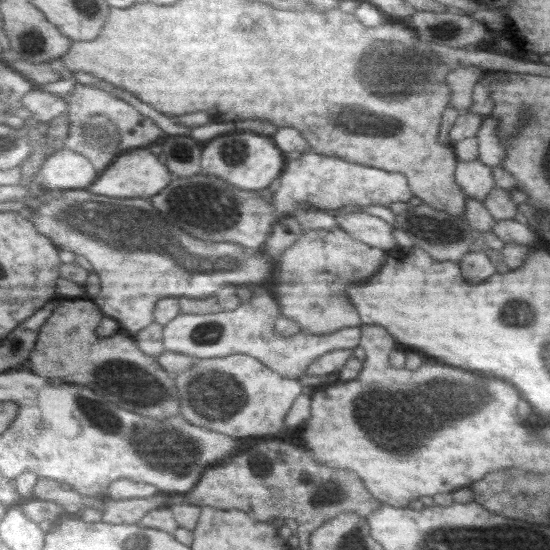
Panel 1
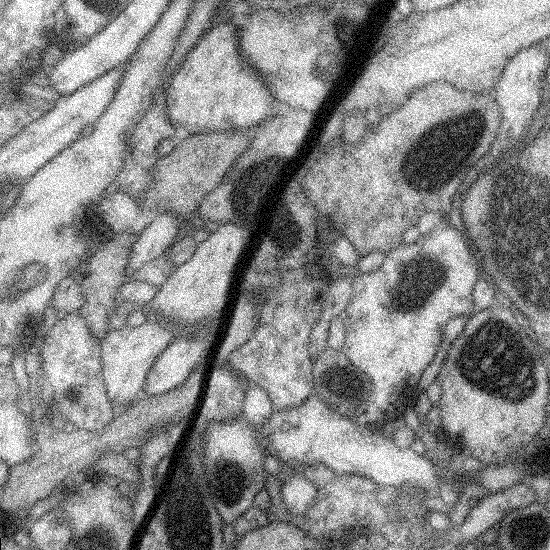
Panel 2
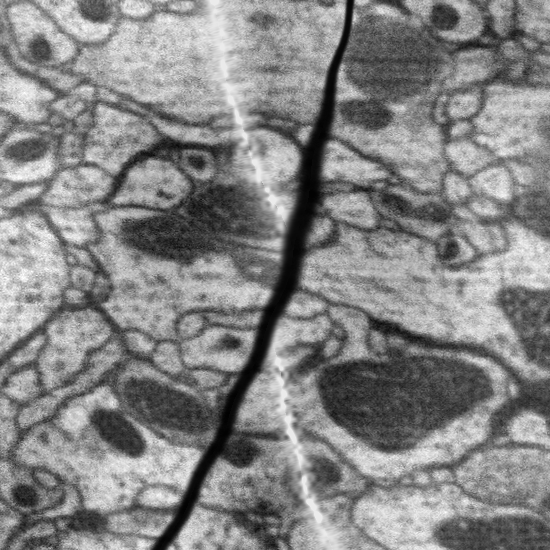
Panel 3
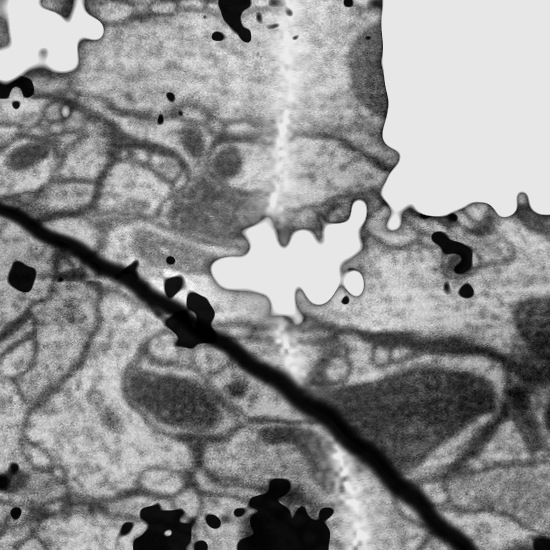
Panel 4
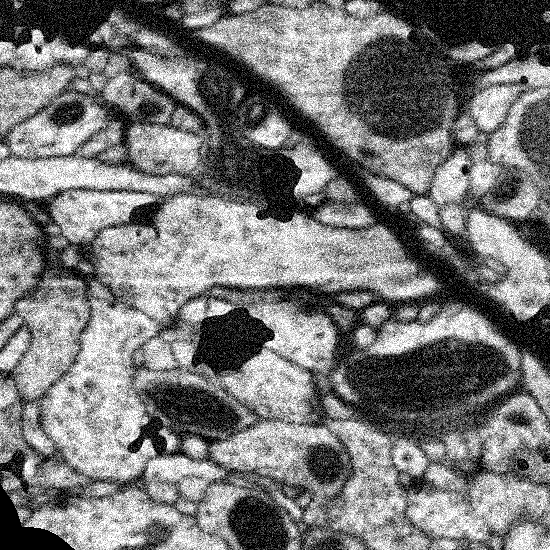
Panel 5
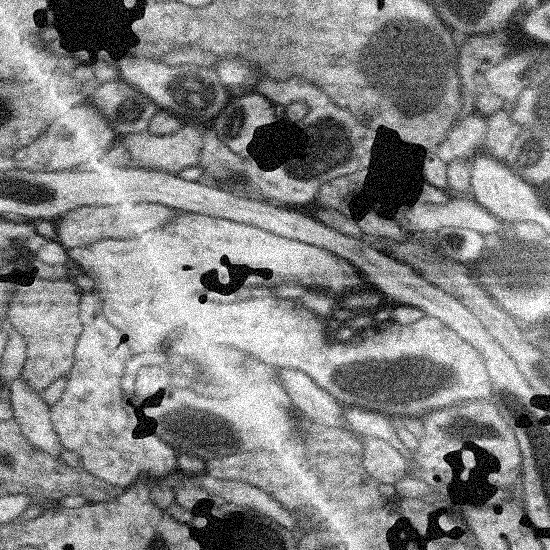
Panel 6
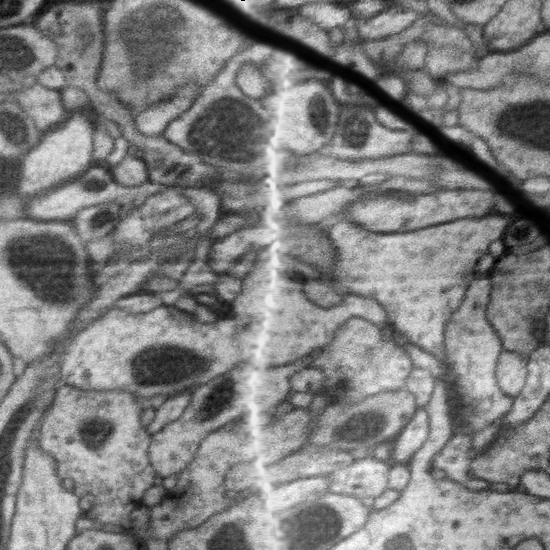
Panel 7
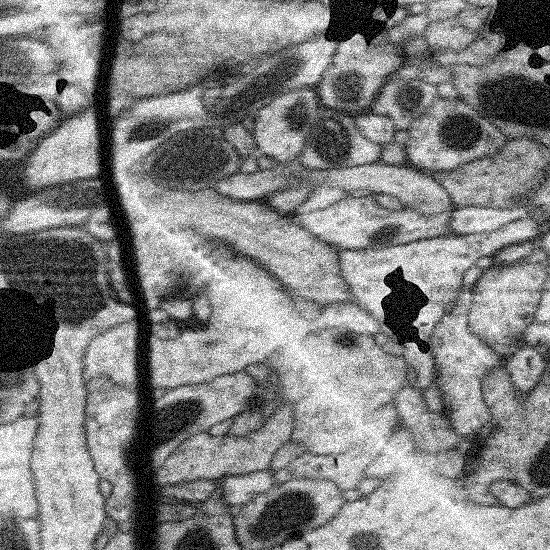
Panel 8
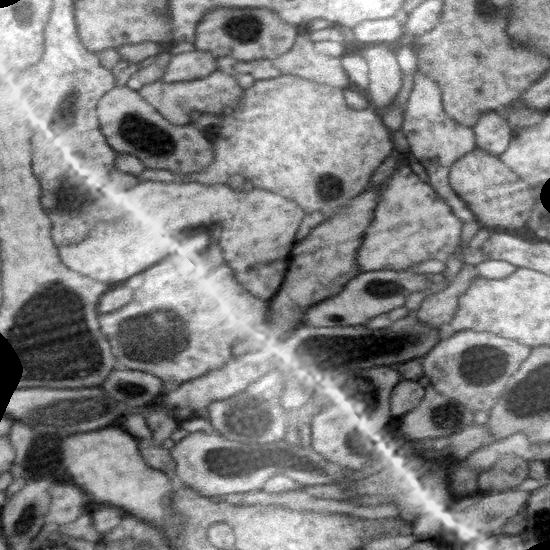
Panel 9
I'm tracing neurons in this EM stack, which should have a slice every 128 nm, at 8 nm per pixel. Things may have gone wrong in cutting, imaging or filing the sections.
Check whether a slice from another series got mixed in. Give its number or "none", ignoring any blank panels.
2

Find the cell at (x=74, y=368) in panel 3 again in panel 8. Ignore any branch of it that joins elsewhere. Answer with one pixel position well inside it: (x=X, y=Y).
(x=503, y=299)

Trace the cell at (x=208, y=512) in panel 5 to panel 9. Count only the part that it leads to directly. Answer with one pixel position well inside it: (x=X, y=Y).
(x=252, y=35)

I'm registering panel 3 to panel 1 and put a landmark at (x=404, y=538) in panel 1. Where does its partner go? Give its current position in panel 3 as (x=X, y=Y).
(x=388, y=526)

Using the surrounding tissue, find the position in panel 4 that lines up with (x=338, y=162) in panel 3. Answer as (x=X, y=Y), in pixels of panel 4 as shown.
(x=359, y=180)

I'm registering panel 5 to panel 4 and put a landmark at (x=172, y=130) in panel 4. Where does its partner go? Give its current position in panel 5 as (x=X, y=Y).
(x=198, y=91)

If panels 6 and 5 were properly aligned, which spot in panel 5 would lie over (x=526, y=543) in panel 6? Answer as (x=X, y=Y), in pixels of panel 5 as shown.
(x=545, y=532)

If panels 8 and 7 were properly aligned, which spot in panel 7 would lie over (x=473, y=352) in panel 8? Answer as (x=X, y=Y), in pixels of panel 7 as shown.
(x=490, y=337)

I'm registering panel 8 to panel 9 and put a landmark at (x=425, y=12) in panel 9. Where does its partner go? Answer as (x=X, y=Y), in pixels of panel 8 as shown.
(x=489, y=487)

